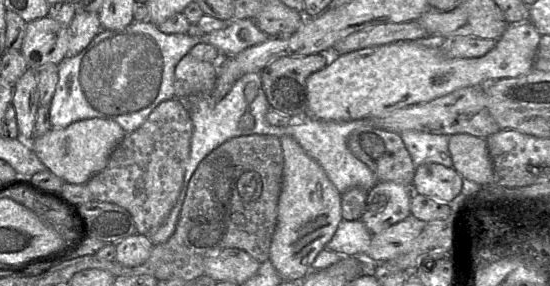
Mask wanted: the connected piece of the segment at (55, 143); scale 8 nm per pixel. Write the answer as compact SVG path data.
M91 118L75 121L66 128L52 128L41 137L34 137L31 149L45 167L65 183L86 184L108 163L116 146L125 138L126 132L110 119Z

